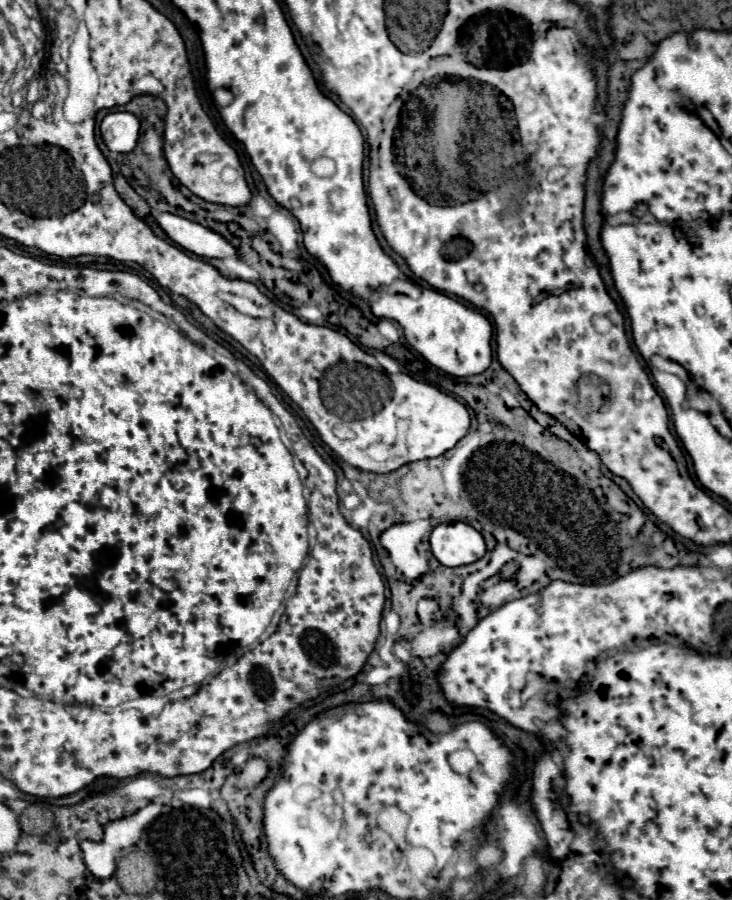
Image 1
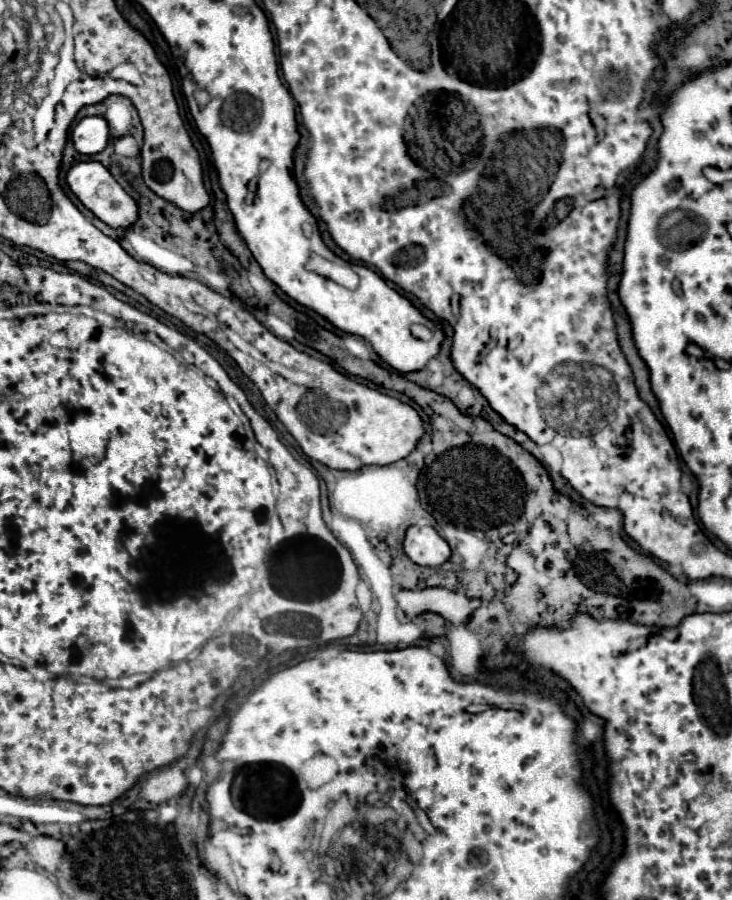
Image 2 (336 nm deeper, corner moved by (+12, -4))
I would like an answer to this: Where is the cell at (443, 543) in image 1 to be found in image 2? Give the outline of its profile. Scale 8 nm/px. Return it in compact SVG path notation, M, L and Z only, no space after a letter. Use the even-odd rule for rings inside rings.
M410 526L404 538L406 556L418 566L442 566L450 558L450 546L432 526Z

